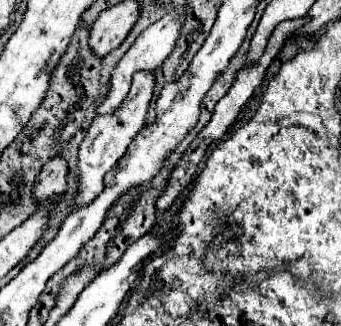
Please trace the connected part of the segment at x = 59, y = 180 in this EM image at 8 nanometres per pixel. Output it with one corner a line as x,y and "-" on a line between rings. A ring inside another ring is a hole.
54,156
36,178
34,184
34,200
42,202
54,194
62,194
66,190
66,160
62,156

